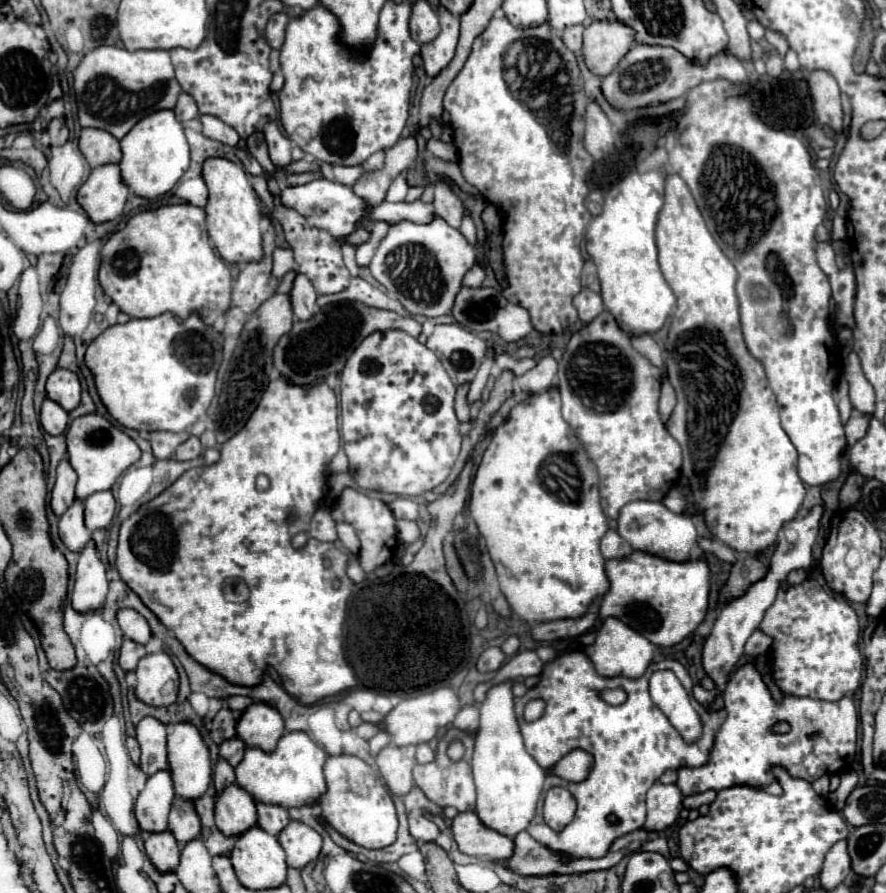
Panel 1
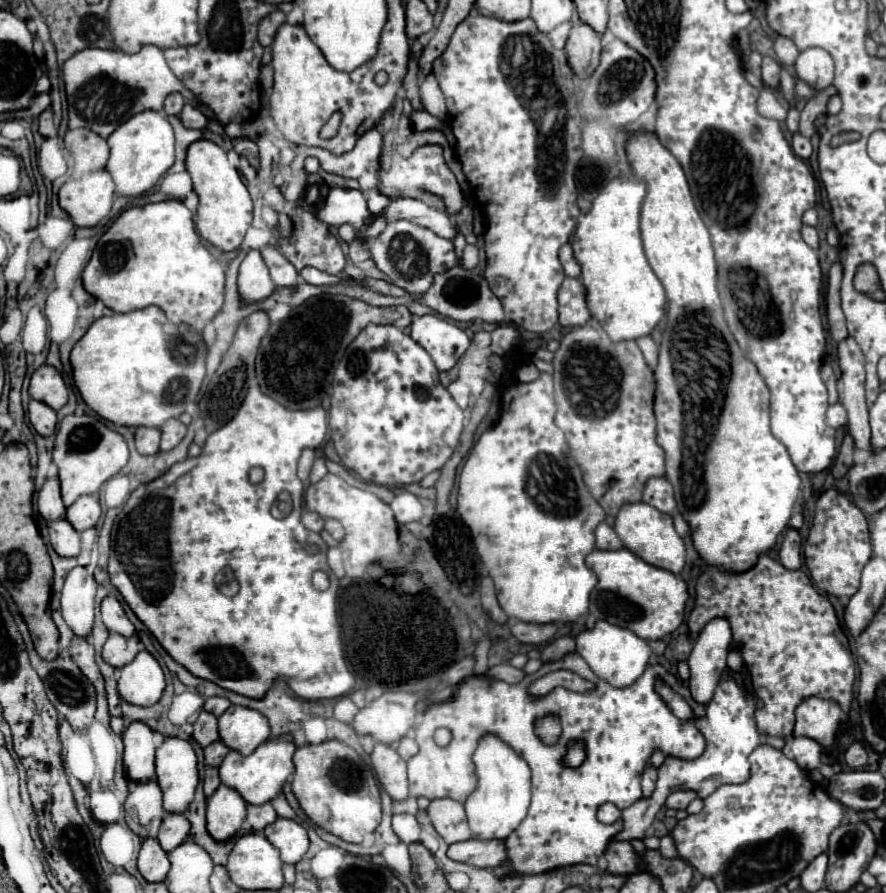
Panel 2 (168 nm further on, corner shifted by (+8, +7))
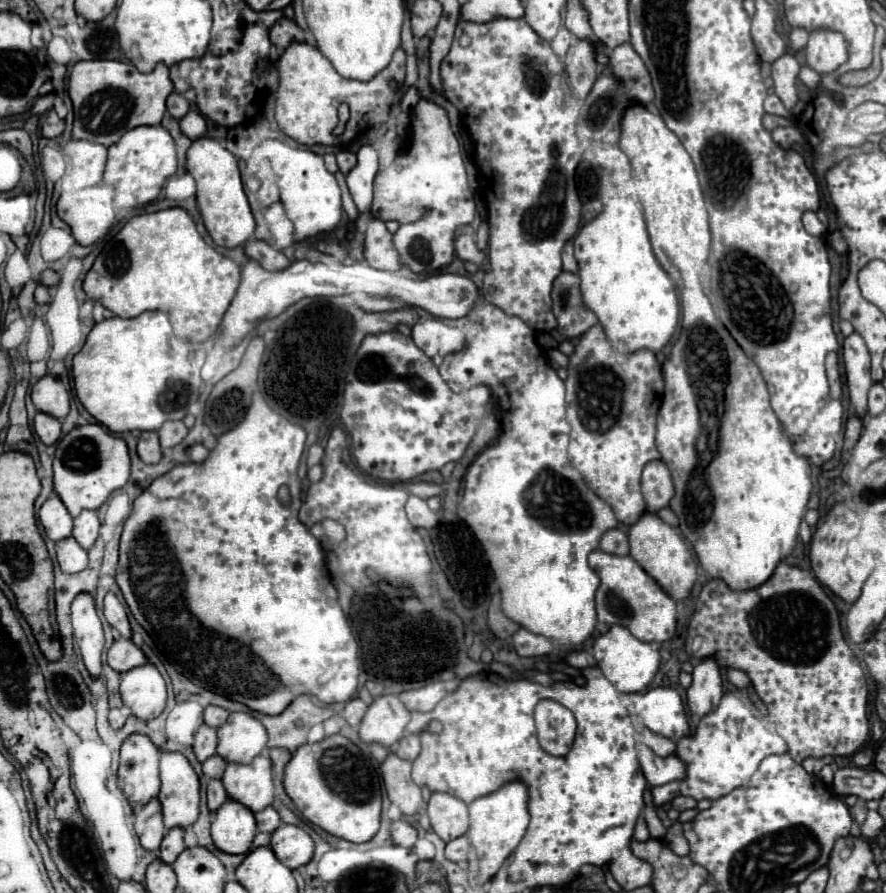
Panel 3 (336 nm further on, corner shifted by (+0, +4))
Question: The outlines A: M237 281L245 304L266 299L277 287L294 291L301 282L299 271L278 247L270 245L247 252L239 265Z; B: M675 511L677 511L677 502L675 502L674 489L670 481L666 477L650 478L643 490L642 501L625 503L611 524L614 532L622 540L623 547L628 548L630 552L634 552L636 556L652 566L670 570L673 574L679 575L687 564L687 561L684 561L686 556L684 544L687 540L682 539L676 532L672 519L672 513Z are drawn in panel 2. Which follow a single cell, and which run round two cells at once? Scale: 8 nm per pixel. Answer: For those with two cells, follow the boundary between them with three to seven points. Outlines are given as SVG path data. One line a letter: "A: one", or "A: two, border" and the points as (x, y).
A: two, border (259, 249), (269, 271), (270, 279), (277, 286)
B: two, border (642, 501), (646, 501), (655, 508), (671, 515)

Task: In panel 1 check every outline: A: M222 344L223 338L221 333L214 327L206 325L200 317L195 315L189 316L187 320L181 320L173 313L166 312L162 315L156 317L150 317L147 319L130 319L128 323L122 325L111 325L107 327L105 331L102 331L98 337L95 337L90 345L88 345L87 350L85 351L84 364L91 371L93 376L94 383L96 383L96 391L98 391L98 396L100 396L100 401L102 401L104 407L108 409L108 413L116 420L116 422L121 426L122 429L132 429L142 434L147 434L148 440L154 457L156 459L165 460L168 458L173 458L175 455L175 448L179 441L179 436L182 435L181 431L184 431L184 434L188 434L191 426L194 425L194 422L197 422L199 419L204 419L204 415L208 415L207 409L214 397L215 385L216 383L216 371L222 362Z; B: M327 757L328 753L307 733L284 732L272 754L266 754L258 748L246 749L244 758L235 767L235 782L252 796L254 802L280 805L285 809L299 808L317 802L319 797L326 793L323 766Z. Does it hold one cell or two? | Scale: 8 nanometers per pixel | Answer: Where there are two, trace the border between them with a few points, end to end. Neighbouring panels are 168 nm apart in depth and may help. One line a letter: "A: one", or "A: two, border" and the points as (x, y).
A: two, border (147, 434), (151, 430), (166, 430), (173, 431), (178, 436)
B: one

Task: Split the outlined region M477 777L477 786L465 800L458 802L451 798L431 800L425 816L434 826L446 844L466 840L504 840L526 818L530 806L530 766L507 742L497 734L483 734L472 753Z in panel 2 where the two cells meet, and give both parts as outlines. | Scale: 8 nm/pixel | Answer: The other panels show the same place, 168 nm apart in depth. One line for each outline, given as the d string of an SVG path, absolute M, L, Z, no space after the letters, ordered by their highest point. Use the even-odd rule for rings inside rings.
M483 734L472 753L477 786L465 800L465 814L475 839L504 840L526 818L530 806L530 766L497 734Z
M451 798L431 800L425 816L434 826L446 844L473 840L475 836L469 828L464 803Z

